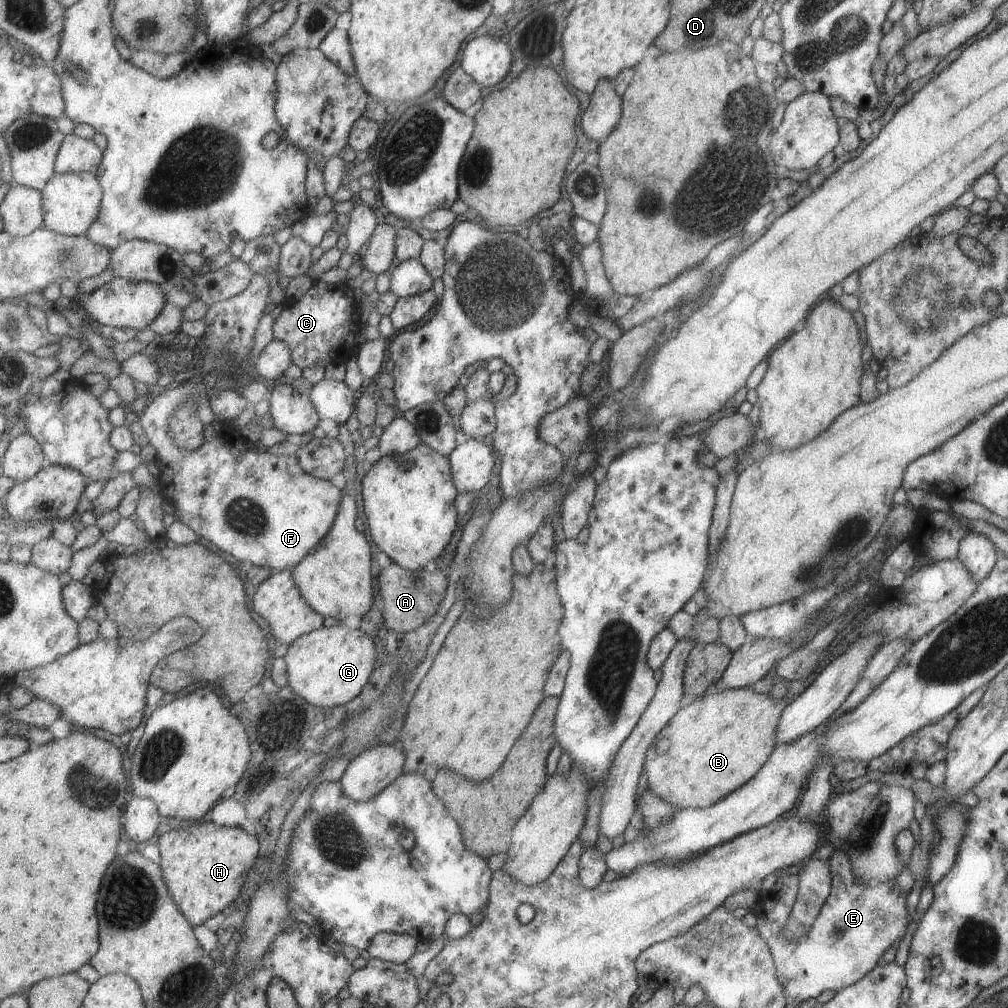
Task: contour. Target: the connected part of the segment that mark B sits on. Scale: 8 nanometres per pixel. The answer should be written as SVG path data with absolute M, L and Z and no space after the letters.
M816 666L805 678L789 681L785 698L774 699L768 694L755 693L751 687L741 687L703 694L685 708L680 708L661 727L646 752L642 770L647 776L647 789L679 809L708 807L725 798L745 784L765 764L776 745L775 729L783 708L789 703L789 699L812 683L821 669Z

